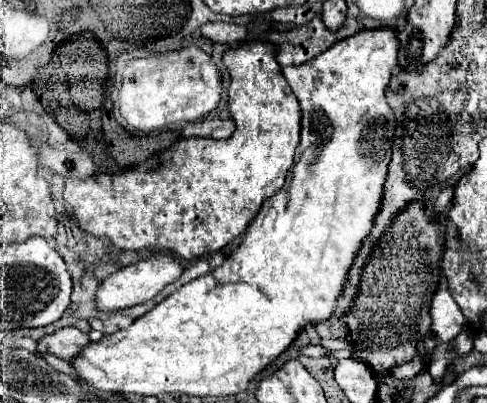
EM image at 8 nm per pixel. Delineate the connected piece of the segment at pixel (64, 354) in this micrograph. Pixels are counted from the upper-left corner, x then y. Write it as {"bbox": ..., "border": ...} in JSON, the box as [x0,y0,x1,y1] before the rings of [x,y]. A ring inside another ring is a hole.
{"bbox":[38,327,90,361],"border":[[[64,327],[52,335],[46,335],[38,341],[38,353],[40,355],[54,355],[64,361],[72,361],[80,355],[82,347],[90,343],[88,333],[76,329],[76,327]]]}

